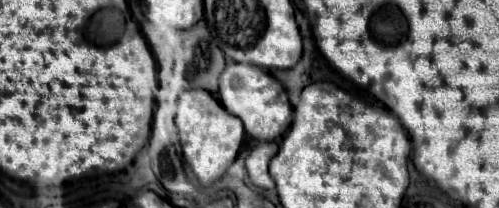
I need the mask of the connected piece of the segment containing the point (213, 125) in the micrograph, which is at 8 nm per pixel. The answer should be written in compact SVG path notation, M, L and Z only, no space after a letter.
M193 88L181 94L179 104L177 104L177 126L181 126L181 132L185 132L183 136L183 156L187 160L187 164L191 166L193 174L197 176L197 180L203 186L213 184L215 180L219 180L225 170L233 164L245 130L241 120L237 120L237 116L225 112L225 108L207 92L201 88Z

